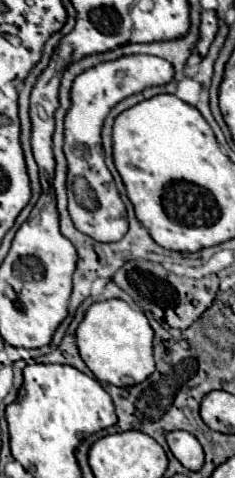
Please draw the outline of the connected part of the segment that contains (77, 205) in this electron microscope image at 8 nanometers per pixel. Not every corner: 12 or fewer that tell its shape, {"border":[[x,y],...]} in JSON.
{"border":[[131,55],[81,73],[65,117],[75,227],[99,243],[127,229],[101,127],[173,65]]}

